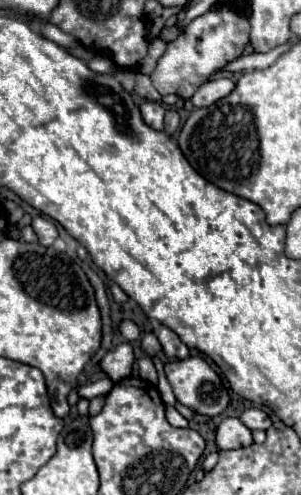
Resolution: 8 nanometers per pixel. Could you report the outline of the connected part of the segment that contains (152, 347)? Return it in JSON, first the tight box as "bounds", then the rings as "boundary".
{"bounds":[141,333,161,357],"boundary":[[[147,333],[143,339],[141,339],[141,349],[143,349],[143,353],[149,355],[149,357],[153,357],[153,355],[157,355],[157,353],[161,351],[158,339],[153,333]]]}

